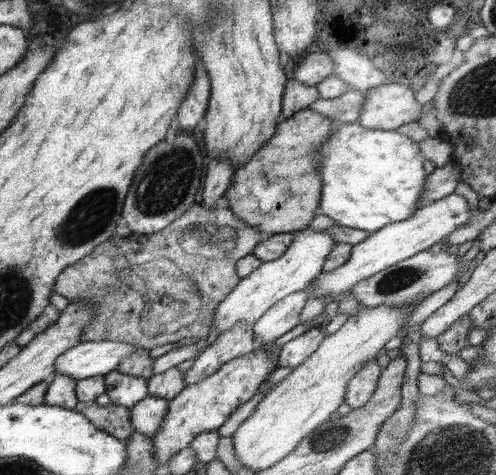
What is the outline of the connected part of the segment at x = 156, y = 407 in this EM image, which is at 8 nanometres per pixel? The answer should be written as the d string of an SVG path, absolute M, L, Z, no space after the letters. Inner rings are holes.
M148 396L130 407L131 423L137 433L154 436L168 414L168 400Z

